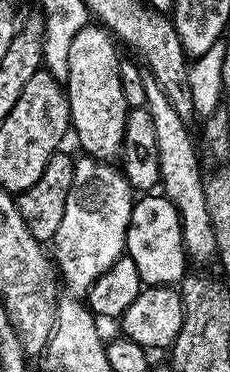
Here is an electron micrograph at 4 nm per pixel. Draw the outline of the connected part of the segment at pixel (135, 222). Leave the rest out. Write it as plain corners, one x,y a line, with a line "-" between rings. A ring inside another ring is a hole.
151,192
134,203
129,216
127,229
126,257
137,264
137,272
141,272
144,287
175,286
182,283
183,275
188,273
189,259
183,243
181,232
181,216
175,205
162,193

